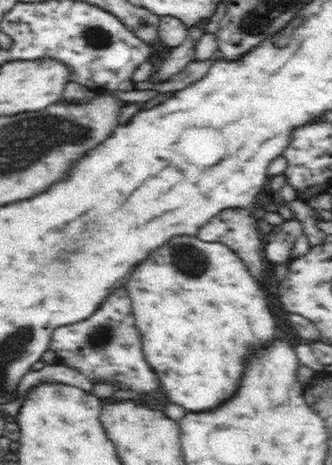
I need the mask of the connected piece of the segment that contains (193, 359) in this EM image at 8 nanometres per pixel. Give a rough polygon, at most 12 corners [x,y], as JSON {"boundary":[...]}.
{"boundary":[[190,235],[127,279],[166,397],[206,411],[276,335],[224,243]]}

